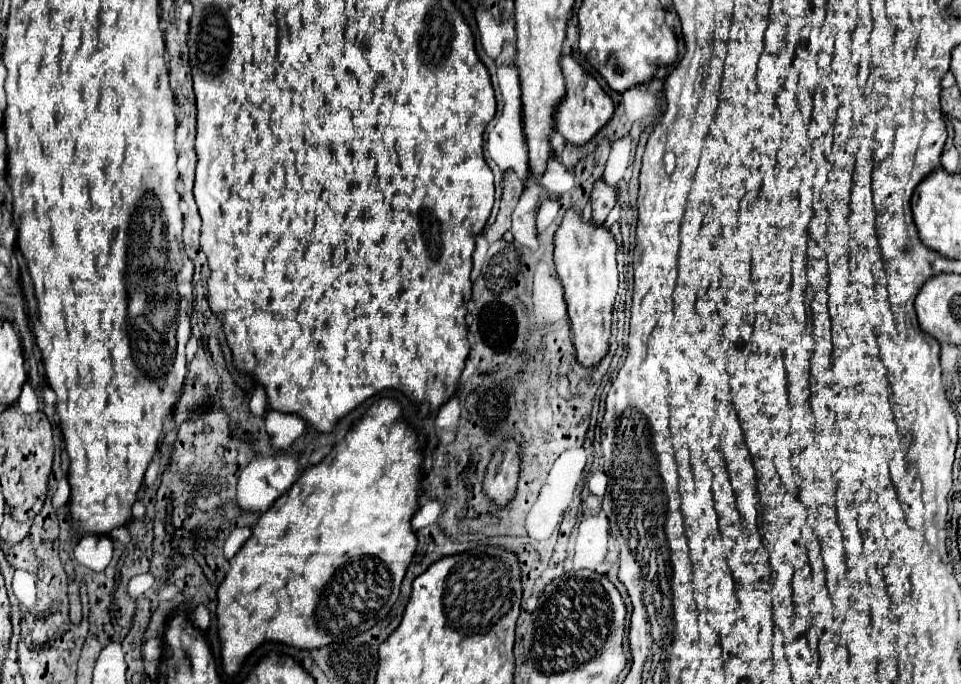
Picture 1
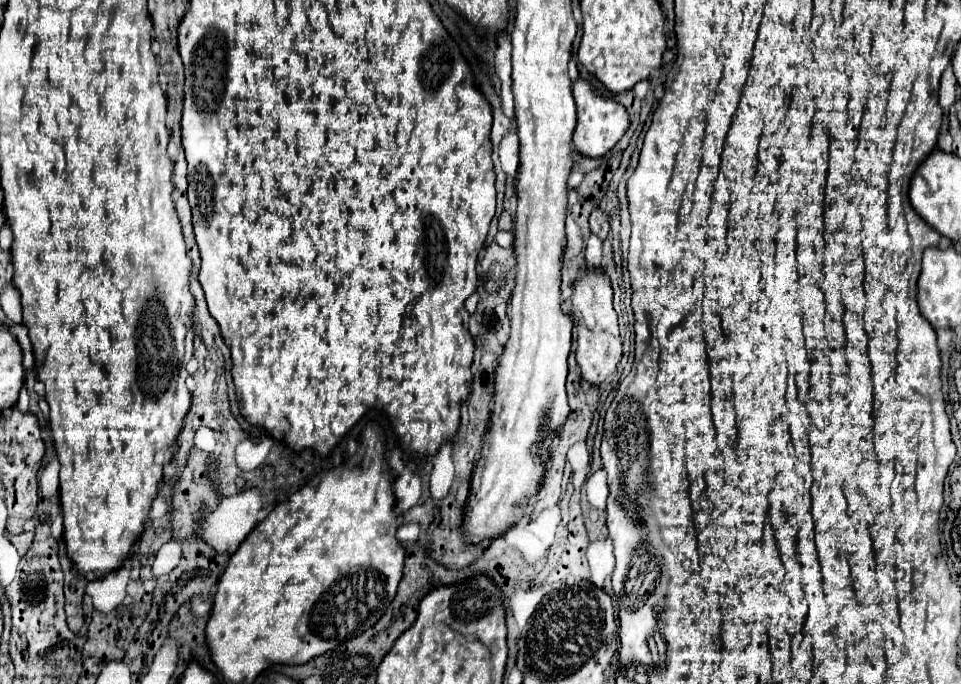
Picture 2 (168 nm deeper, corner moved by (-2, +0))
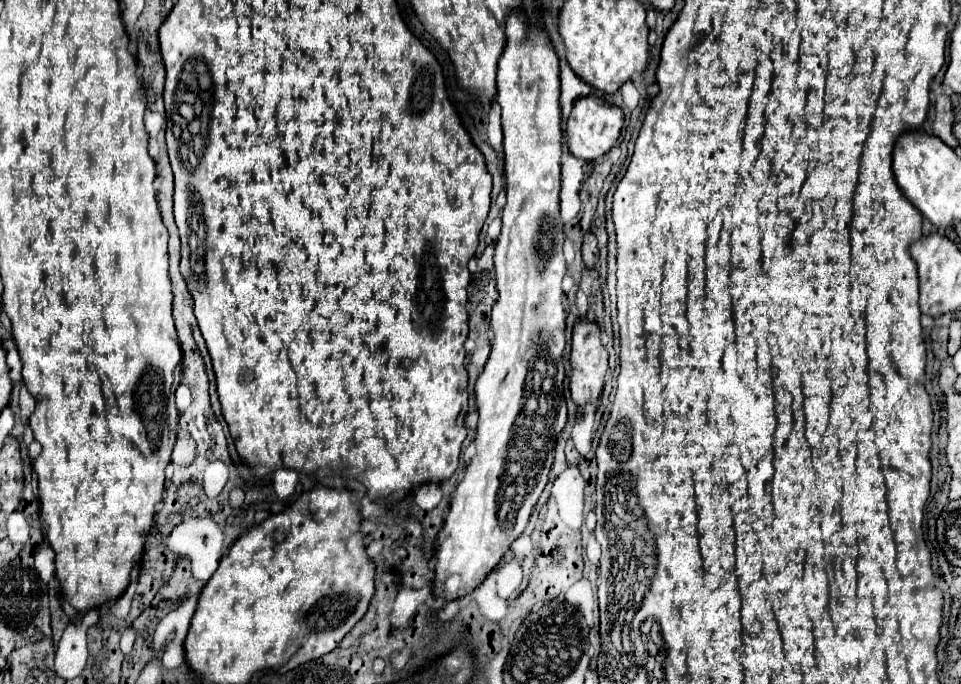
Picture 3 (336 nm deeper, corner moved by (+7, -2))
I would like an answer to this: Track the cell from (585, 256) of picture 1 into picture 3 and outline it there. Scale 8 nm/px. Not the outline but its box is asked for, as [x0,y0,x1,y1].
[570,320,608,408]

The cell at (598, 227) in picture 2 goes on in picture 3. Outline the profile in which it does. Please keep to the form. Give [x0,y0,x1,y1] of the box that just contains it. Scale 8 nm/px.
[582,232,598,270]

